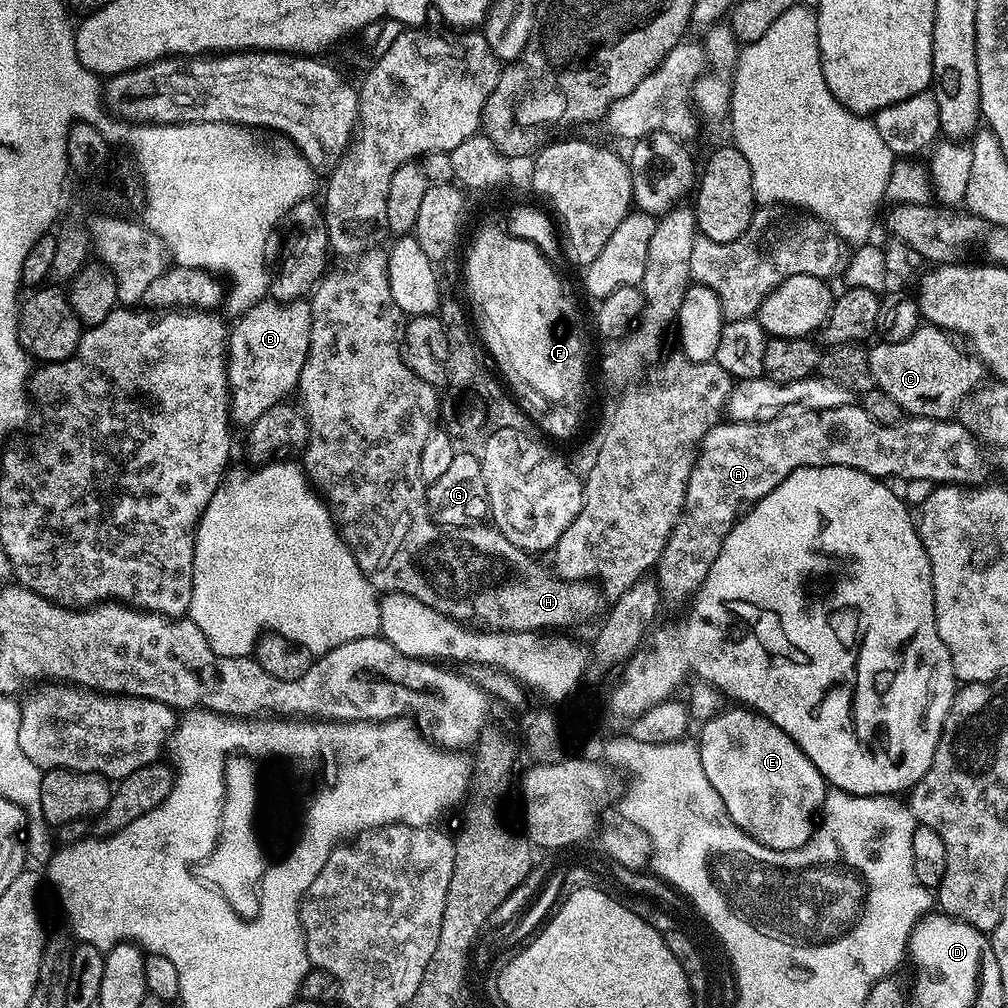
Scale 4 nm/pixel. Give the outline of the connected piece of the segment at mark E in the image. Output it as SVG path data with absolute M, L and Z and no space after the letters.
M743 706L728 707L699 725L698 747L702 770L706 770L710 786L718 790L718 798L722 798L722 806L726 806L728 816L743 832L749 832L759 844L770 850L798 850L798 846L812 837L812 815L815 812L817 815L823 809L825 778L814 766L814 762L806 758L802 749L762 713Z

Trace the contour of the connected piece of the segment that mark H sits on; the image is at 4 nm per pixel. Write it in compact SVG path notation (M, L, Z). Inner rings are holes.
M373 250L364 253L355 261L353 268L345 272L329 271L316 284L310 296L312 306L312 330L310 332L310 350L306 354L306 362L302 366L300 383L298 385L299 403L308 420L308 444L302 450L302 467L308 473L309 480L318 489L321 497L326 501L332 519L338 525L340 537L354 554L362 574L371 582L377 593L387 594L397 592L406 594L410 598L418 598L418 602L426 602L434 610L446 614L452 620L458 620L465 626L475 626L489 632L539 632L541 630L572 630L575 624L584 624L592 620L600 612L604 600L600 597L601 589L595 588L591 579L566 580L557 575L551 567L539 564L537 557L530 552L524 552L518 546L511 544L495 526L485 526L480 522L473 522L463 526L441 526L432 518L428 511L428 489L422 478L422 446L426 446L426 438L438 424L438 392L431 388L422 378L410 370L404 360L404 326L406 317L404 311L394 302L390 294L390 278L388 277L388 257L383 251Z

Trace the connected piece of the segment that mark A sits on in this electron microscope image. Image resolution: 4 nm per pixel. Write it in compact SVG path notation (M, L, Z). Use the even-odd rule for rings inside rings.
M859 403L827 408L826 410L789 410L769 420L750 420L747 422L721 422L708 431L700 443L696 454L696 465L690 474L690 482L684 499L684 513L672 537L666 542L664 552L658 561L658 583L663 593L684 596L695 593L706 578L714 558L722 550L726 534L730 534L733 524L741 515L743 506L751 506L761 500L774 486L778 486L794 470L814 466L850 466L866 474L883 478L897 475L908 480L927 480L933 485L958 484L961 486L980 486L988 476L988 460L980 449L981 441L975 432L970 431L963 422L950 420L927 420L924 416L905 418L894 426L882 426L874 422L870 414Z

